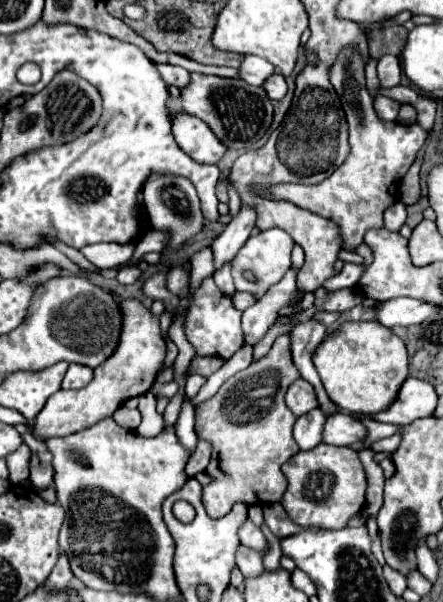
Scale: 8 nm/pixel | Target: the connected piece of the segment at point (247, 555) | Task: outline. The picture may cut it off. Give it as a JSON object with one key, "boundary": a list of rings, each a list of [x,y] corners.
{"boundary":[[[244,545],[240,547],[240,551],[238,551],[238,555],[236,555],[236,565],[238,565],[238,569],[242,571],[242,575],[244,575],[246,579],[258,577],[258,575],[264,573],[262,555],[256,553],[256,551],[252,551],[252,549],[248,549],[248,547],[244,547]]]}

